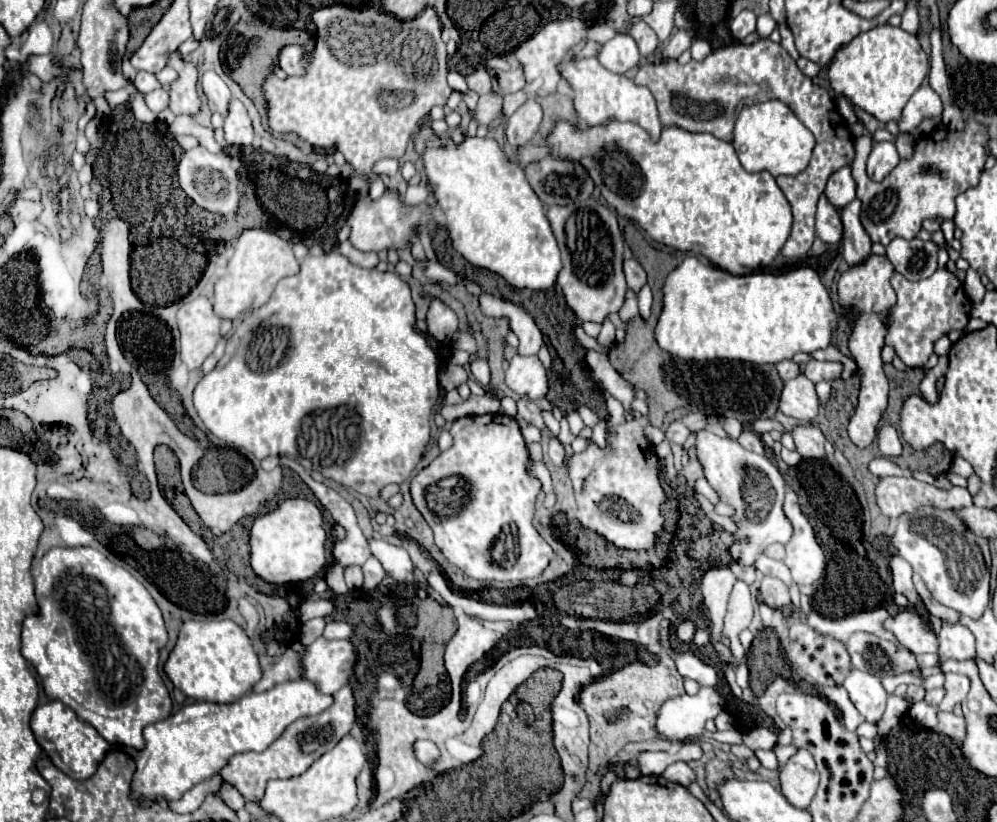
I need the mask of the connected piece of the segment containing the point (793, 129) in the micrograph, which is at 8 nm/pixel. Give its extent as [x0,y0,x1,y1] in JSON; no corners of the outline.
[733,99,815,177]

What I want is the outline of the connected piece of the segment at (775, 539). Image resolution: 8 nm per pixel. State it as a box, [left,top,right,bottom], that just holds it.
[697,431,793,565]

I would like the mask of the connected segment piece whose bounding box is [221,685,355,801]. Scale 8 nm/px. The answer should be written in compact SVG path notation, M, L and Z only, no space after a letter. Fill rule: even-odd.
M345 685L333 697L335 697L335 703L331 709L327 709L325 713L319 713L317 717L305 717L301 721L295 721L265 751L239 753L239 755L231 757L229 765L221 771L223 779L227 783L231 783L233 787L237 787L239 793L247 801L261 801L269 779L289 779L289 777L305 773L313 765L313 761L317 761L323 753L333 749L341 741L341 737L345 737L351 731L351 725L355 721L355 697L353 697L351 687ZM307 729L309 729L309 733L307 733Z

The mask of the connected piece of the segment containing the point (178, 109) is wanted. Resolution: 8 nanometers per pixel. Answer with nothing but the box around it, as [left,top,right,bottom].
[169,53,201,115]

